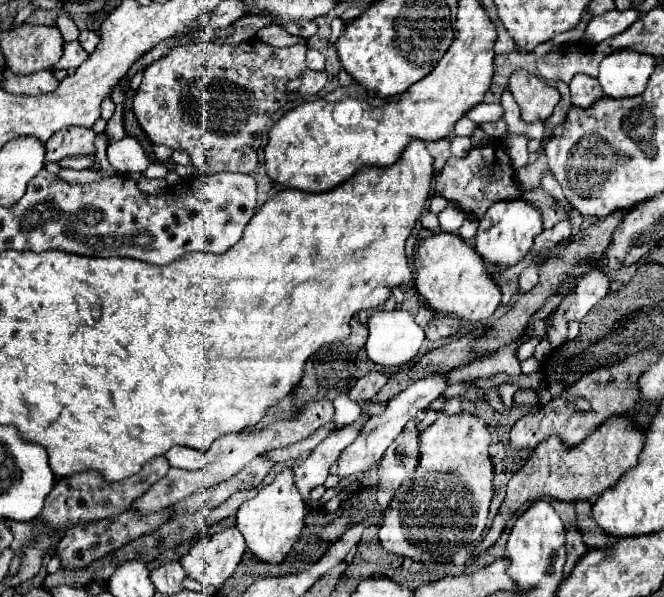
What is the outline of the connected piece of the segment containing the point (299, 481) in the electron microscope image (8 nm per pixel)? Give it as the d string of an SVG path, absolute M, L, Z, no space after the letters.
M362 414L356 422L336 428L332 430L312 452L310 456L296 464L294 468L294 476L296 476L296 488L300 490L300 494L304 496L304 500L310 498L310 490L324 484L324 480L328 478L328 470L330 466L338 460L340 452L352 444L356 440L356 436L360 434L360 428L366 424L370 416Z

